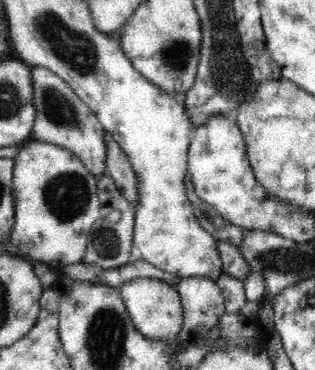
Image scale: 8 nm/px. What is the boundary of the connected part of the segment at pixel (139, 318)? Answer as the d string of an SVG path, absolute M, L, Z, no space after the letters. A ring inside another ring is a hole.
M140 277L126 283L120 289L120 295L134 325L142 335L147 339L175 342L184 321L182 302L175 285L153 278Z

